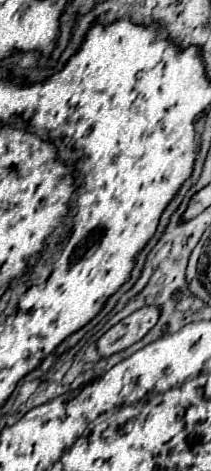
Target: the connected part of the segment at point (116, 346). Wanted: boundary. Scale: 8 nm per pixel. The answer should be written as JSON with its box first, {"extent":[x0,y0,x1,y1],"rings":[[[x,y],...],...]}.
{"extent":[96,307,158,357],"rings":[[[142,307],[142,309],[134,311],[132,315],[128,315],[126,319],[122,319],[114,327],[110,327],[96,341],[98,353],[102,357],[110,357],[110,355],[134,345],[154,327],[156,321],[158,321],[158,309],[156,307]]]}

